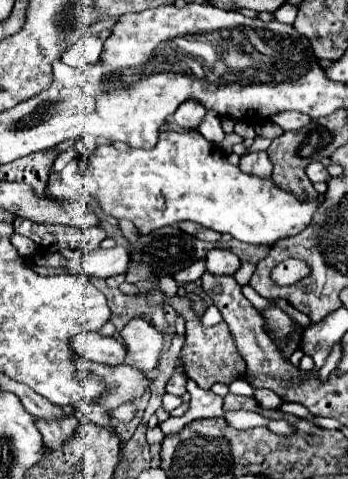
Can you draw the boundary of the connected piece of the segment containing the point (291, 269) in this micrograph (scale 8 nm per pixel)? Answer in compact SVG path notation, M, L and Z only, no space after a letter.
M287 259L287 261L281 261L279 265L273 267L271 279L275 285L291 285L293 281L299 281L307 273L309 273L307 263L297 261L297 259Z

